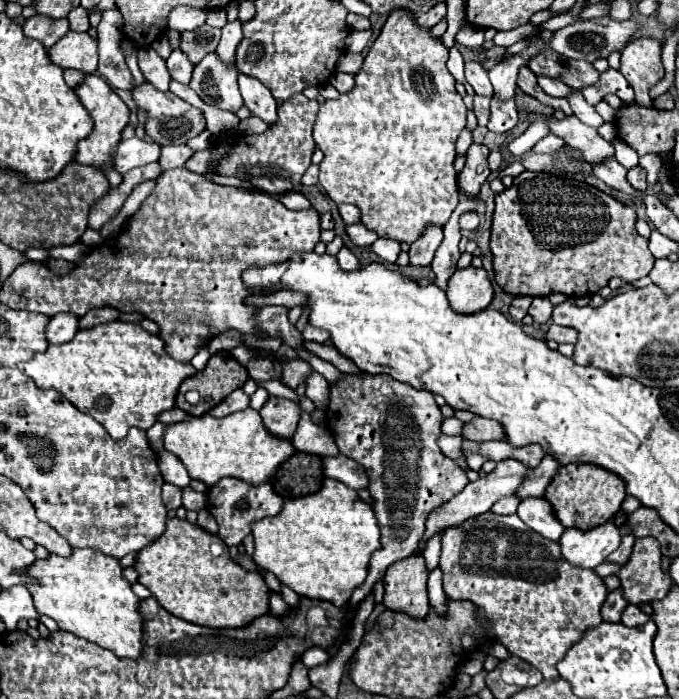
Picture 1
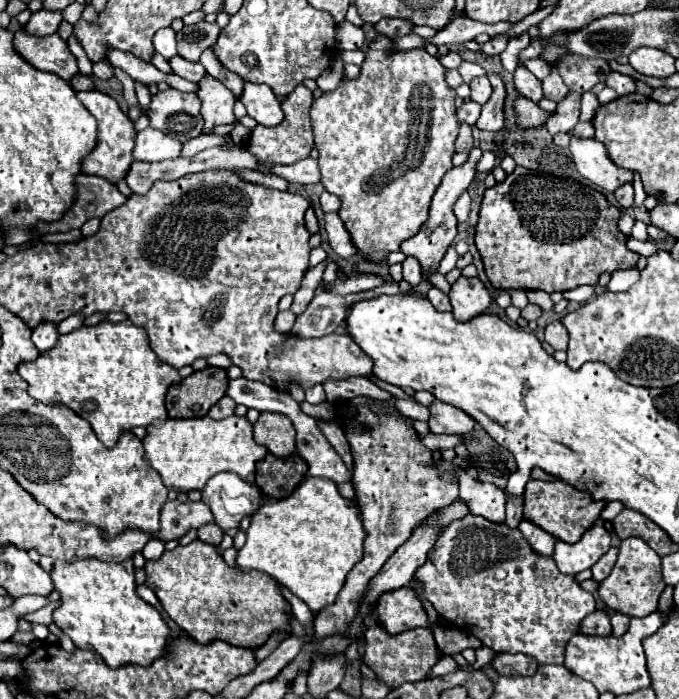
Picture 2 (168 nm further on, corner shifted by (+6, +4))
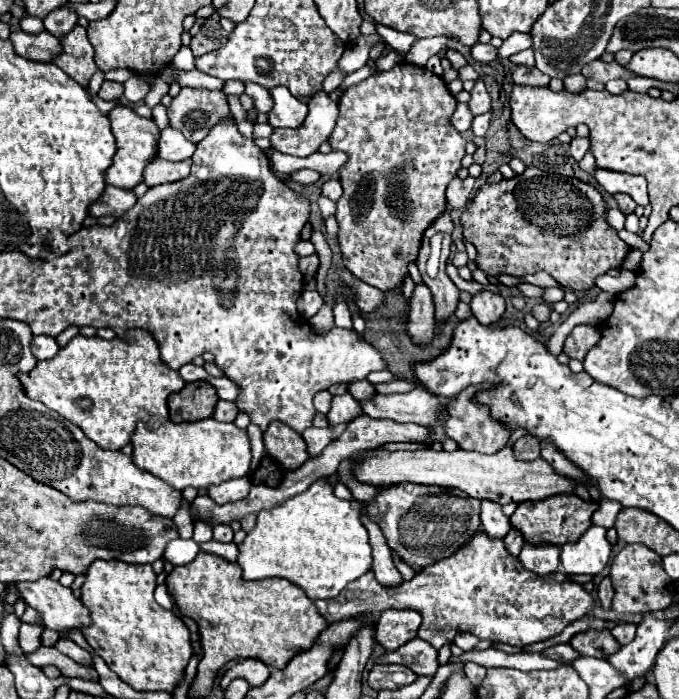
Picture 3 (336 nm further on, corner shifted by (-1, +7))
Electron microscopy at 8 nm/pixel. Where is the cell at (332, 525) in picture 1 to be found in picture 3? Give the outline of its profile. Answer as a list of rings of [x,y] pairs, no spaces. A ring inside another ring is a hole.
[[[317,480],[309,490],[297,494],[295,498],[277,504],[271,510],[261,510],[257,524],[247,532],[245,540],[239,546],[237,564],[243,570],[243,580],[261,580],[261,578],[285,578],[291,584],[305,590],[311,600],[329,600],[339,596],[339,592],[359,576],[371,570],[371,546],[367,530],[359,518],[359,510],[351,502],[339,500],[333,494],[333,486],[325,480]]]

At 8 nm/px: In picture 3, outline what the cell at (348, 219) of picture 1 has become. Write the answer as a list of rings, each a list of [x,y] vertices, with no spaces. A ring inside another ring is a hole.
[[[329,178],[325,184],[323,184],[323,192],[321,192],[323,196],[327,196],[327,198],[331,198],[331,200],[337,200],[339,196],[341,196],[341,182],[339,182],[339,178]]]

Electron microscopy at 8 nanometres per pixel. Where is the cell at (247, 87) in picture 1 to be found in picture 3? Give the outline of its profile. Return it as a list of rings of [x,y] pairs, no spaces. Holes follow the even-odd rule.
[[[283,86],[273,88],[271,96],[275,100],[275,106],[269,112],[269,124],[273,128],[299,128],[307,116],[307,104],[291,96]]]

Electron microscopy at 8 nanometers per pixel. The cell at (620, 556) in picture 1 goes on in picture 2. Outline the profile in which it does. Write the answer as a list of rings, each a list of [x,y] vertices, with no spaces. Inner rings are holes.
[[[610,547],[608,551],[606,551],[606,555],[602,557],[602,559],[598,559],[598,563],[594,563],[594,567],[592,567],[592,579],[594,581],[602,581],[602,579],[606,579],[608,577],[608,573],[610,573],[610,569],[614,567],[614,563],[616,563],[616,557],[618,557],[618,547]]]

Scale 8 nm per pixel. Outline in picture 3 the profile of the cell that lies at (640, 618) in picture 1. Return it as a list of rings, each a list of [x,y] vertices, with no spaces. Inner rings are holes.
[[[621,622],[621,624],[617,624],[613,630],[611,630],[611,634],[613,634],[613,638],[623,646],[623,644],[629,644],[633,638],[635,638],[635,624],[631,624],[631,622]]]

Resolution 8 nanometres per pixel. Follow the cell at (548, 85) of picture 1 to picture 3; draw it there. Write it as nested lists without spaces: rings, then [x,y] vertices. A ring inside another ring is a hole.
[[[527,48],[527,50],[523,50],[523,52],[519,52],[519,54],[513,54],[513,56],[509,56],[509,60],[513,62],[513,64],[523,64],[523,66],[535,66],[535,58],[533,58],[533,52],[531,52],[531,48]]]

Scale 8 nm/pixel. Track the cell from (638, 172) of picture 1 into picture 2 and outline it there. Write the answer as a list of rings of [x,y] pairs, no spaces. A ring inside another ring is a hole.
[[[624,183],[622,187],[618,187],[618,189],[614,191],[614,195],[616,195],[618,203],[620,203],[624,209],[632,207],[632,203],[634,203],[634,189],[632,189],[632,183]]]

